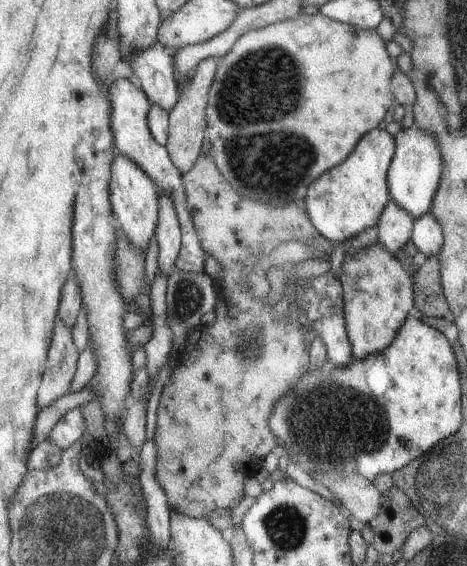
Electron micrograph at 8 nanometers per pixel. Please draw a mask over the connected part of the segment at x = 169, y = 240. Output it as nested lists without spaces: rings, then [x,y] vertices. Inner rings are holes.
[[[159,193],[158,224],[155,240],[158,244],[158,272],[169,276],[174,268],[174,260],[179,252],[179,223],[175,204],[167,193]]]

